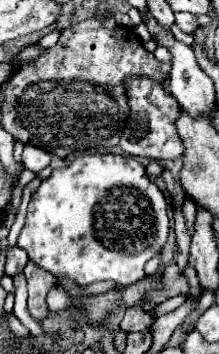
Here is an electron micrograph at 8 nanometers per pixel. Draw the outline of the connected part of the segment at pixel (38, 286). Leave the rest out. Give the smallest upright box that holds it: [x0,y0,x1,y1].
[24,262,56,320]

